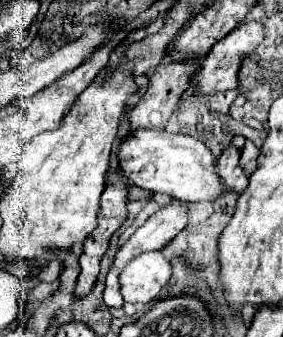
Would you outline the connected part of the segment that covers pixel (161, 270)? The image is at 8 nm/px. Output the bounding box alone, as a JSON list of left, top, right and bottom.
[121,252,171,304]

